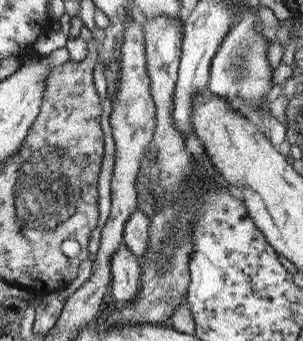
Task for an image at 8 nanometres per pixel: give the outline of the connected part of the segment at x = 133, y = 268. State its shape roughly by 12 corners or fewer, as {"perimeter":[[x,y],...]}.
{"perimeter":[[122,243],[109,258],[108,296],[115,307],[132,304],[140,267]]}

